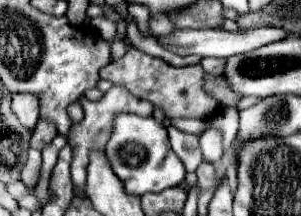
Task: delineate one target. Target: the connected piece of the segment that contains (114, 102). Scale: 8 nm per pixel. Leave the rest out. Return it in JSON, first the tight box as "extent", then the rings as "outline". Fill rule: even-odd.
{"extent":[69,85,153,191],"outline":[[[113,85],[101,101],[89,101],[89,99],[81,99],[83,111],[85,111],[85,119],[81,123],[75,123],[71,127],[69,133],[69,145],[73,147],[73,163],[71,163],[71,177],[73,177],[73,185],[75,189],[83,191],[85,189],[85,169],[89,163],[89,149],[103,149],[105,143],[109,141],[109,135],[113,131],[113,121],[119,113],[135,113],[135,115],[143,115],[149,117],[153,113],[153,105],[149,101],[141,101],[137,99],[133,93],[129,93],[123,85]]]}

